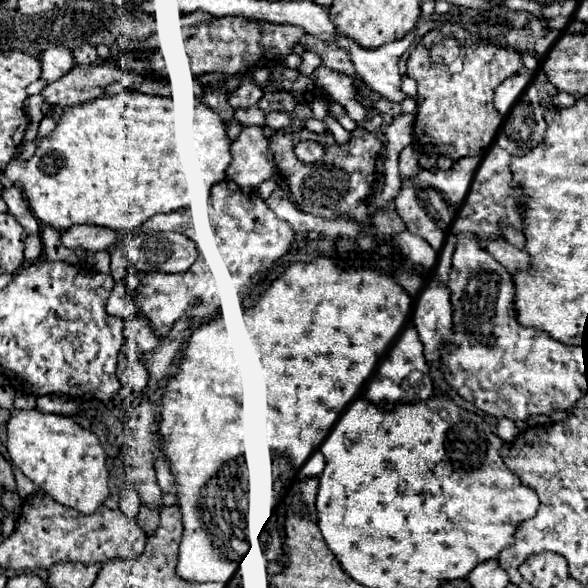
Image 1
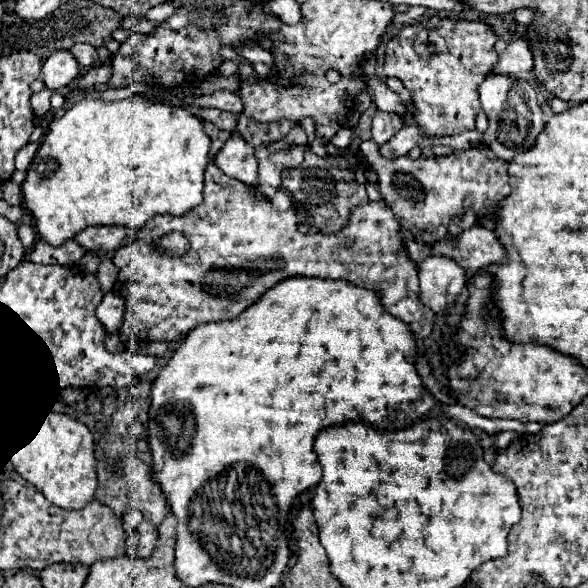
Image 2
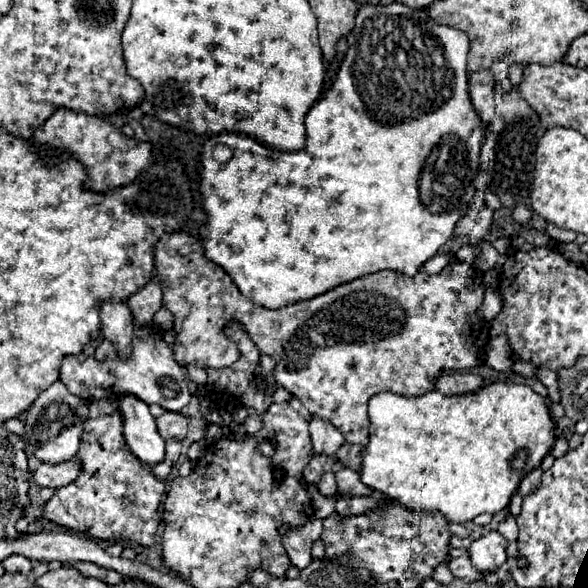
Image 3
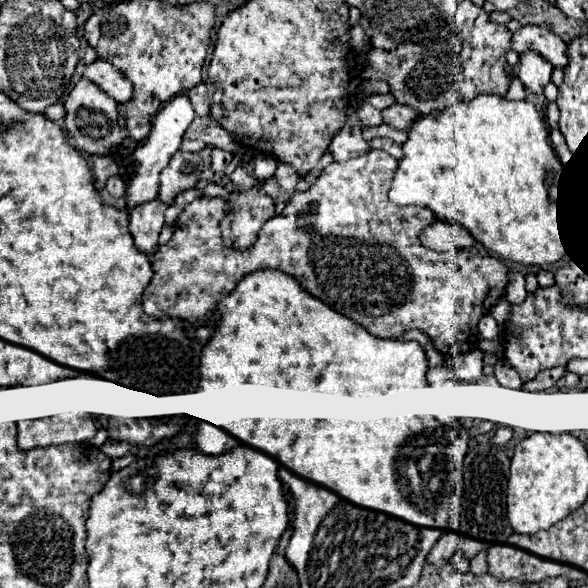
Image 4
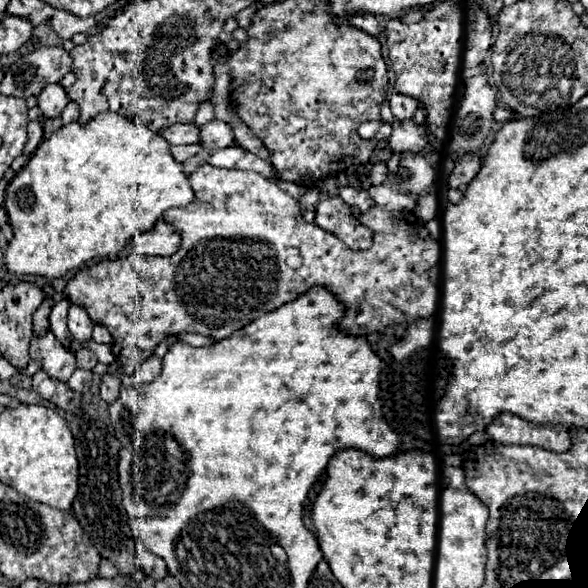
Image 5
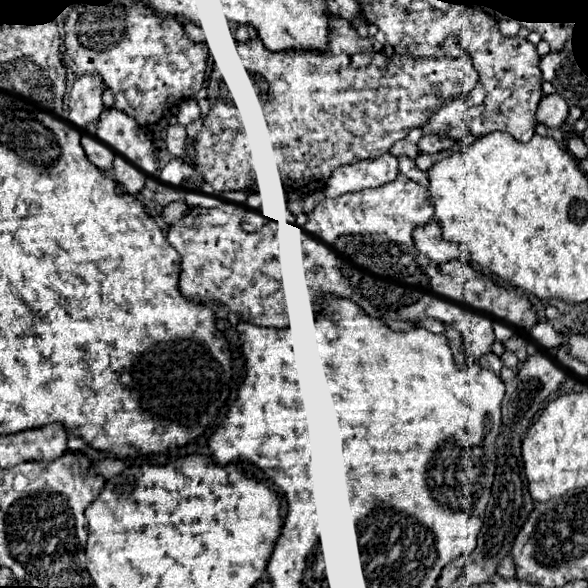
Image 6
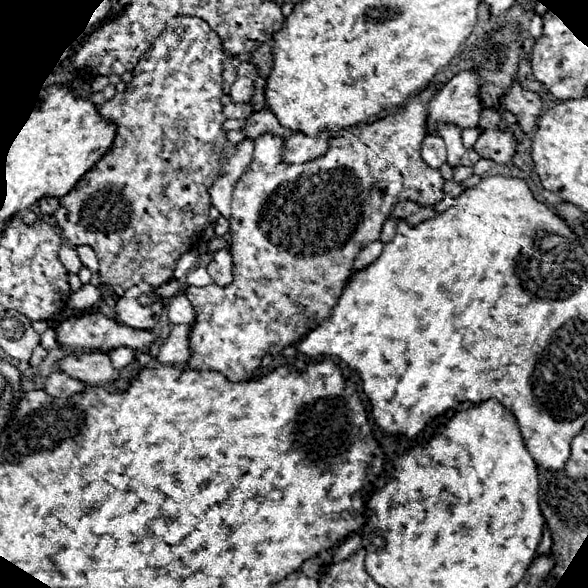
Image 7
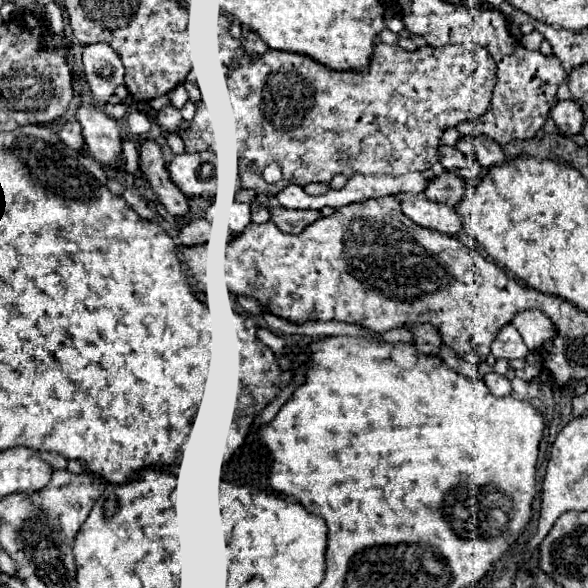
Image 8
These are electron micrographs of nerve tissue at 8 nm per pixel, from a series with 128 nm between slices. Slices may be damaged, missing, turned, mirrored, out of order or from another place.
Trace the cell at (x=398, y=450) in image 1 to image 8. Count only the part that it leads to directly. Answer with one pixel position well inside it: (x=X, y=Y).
(x=159, y=558)

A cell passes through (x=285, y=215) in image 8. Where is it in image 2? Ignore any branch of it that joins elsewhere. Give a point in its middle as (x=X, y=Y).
(x=329, y=188)

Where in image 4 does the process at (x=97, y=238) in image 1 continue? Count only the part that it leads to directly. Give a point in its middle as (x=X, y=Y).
(x=441, y=237)

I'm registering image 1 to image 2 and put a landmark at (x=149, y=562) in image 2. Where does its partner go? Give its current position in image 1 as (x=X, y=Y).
(x=147, y=569)

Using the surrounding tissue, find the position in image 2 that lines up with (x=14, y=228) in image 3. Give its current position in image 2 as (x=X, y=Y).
(x=581, y=304)

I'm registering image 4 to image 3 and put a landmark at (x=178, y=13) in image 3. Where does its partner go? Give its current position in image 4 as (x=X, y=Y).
(x=127, y=558)

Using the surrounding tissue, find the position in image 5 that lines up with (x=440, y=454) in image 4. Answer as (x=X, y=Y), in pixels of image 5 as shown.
(x=150, y=434)

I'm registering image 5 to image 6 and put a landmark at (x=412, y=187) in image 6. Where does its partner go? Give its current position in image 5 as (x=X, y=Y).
(x=189, y=181)

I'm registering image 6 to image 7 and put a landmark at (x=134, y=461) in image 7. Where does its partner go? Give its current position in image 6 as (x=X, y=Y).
(x=65, y=239)

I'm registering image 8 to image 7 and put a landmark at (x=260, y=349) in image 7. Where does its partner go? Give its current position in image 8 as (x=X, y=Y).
(x=238, y=295)

